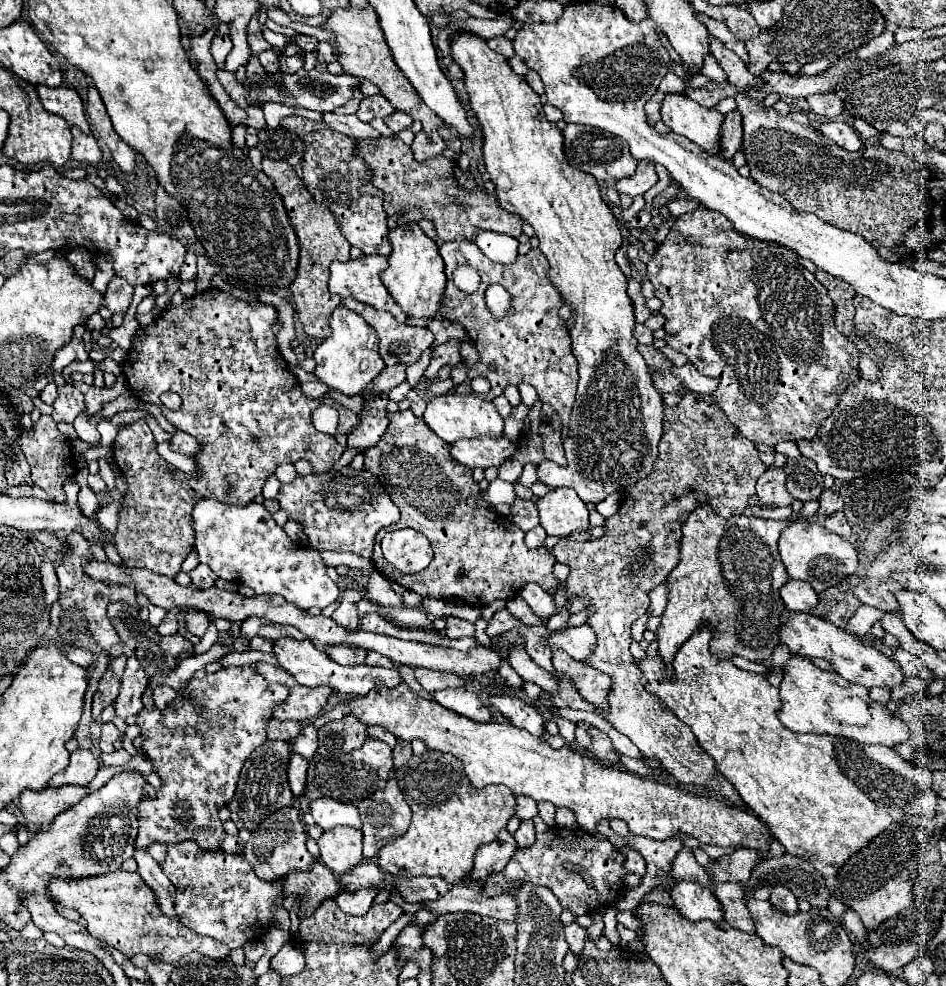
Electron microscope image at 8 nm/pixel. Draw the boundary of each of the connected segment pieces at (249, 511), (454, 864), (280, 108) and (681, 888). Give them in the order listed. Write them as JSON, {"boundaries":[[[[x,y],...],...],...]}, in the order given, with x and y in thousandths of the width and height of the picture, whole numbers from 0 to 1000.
{"boundaries":[[[[212,505],[204,513],[202,529],[206,538],[204,558],[210,570],[219,572],[229,586],[263,594],[270,602],[295,602],[320,619],[331,615],[341,619],[356,609],[358,596],[348,588],[339,562],[327,554],[312,552],[278,511],[265,509],[261,513],[248,513]]],[[[449,761],[418,781],[420,795],[437,822],[437,832],[428,848],[401,862],[403,882],[424,888],[464,888],[473,895],[487,895],[500,880],[500,866],[506,858],[525,850],[527,842],[544,826],[544,805],[530,795],[504,801],[498,797],[489,775],[475,763]]],[[[280,103],[278,108],[278,114],[280,114],[280,124],[282,124],[282,132],[289,132],[295,128],[295,120],[297,118],[305,118],[305,116],[316,116],[316,118],[322,118],[327,122],[335,122],[335,124],[341,124],[339,116],[335,114],[327,114],[322,110],[314,110],[314,108],[303,108],[303,105],[295,105],[295,103]]],[[[720,895],[711,901],[709,911],[718,923],[718,927],[730,935],[737,933],[754,933],[762,935],[764,933],[764,921],[756,907],[735,895]]]]}

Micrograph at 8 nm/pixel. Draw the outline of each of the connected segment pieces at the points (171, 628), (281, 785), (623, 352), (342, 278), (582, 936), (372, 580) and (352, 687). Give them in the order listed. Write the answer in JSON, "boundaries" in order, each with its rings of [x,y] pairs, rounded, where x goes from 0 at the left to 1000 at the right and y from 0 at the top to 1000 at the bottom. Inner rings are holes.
{"boundaries":[[[[179,619],[177,625],[172,627],[172,631],[166,635],[166,641],[168,641],[170,645],[181,645],[181,643],[185,643],[187,637],[189,637],[189,623],[191,623],[191,621],[196,621],[196,619]]],[[[280,751],[267,765],[261,769],[255,789],[251,795],[251,805],[241,815],[244,823],[244,832],[253,838],[253,841],[259,840],[268,842],[289,824],[310,817],[310,803],[305,799],[303,791],[303,777],[308,769],[308,757],[305,753],[299,751]]],[[[481,34],[477,43],[477,53],[481,63],[492,73],[492,89],[496,93],[498,110],[511,128],[513,146],[511,160],[519,185],[523,187],[523,199],[532,213],[551,219],[559,225],[570,241],[570,254],[580,266],[580,286],[591,294],[595,306],[604,312],[604,323],[599,325],[606,361],[612,369],[612,389],[610,404],[604,416],[601,440],[595,446],[599,473],[570,471],[570,489],[582,495],[606,495],[612,505],[621,511],[631,511],[644,501],[665,495],[667,491],[680,487],[692,467],[695,450],[701,442],[701,404],[688,387],[688,379],[682,363],[673,355],[673,345],[669,341],[671,323],[669,308],[661,298],[661,278],[650,268],[650,256],[656,249],[656,235],[652,221],[648,219],[642,205],[635,201],[631,183],[614,172],[606,172],[597,164],[595,140],[589,126],[582,126],[574,116],[574,105],[570,95],[547,77],[536,61],[521,53],[515,43],[500,34]]],[[[382,260],[379,264],[369,264],[369,266],[358,266],[354,264],[348,274],[350,274],[350,282],[348,282],[348,296],[358,298],[360,302],[375,302],[384,308],[390,308],[399,314],[411,314],[422,327],[430,325],[430,318],[418,308],[418,304],[411,300],[409,292],[405,290],[401,278],[407,274],[409,270],[409,262],[407,260]]],[[[606,935],[606,937],[597,939],[597,951],[599,951],[601,963],[606,968],[614,968],[616,959],[618,959],[618,953],[623,951],[623,945],[621,945],[621,941],[616,941],[610,935]]],[[[392,580],[388,590],[384,592],[384,600],[382,600],[388,609],[399,611],[403,615],[415,615],[415,617],[428,617],[426,609],[422,602],[418,602],[413,598],[413,588],[407,586],[401,580]]],[[[295,647],[291,651],[289,657],[297,677],[301,677],[308,686],[314,688],[314,692],[322,694],[322,696],[337,696],[337,694],[346,694],[352,700],[356,700],[358,704],[375,704],[375,706],[386,706],[390,700],[407,696],[407,698],[418,698],[426,692],[424,684],[420,680],[411,680],[411,677],[401,677],[401,675],[360,675],[356,671],[352,671],[341,657],[335,657],[335,653],[331,653],[329,649],[322,651],[314,651],[310,647]]]]}

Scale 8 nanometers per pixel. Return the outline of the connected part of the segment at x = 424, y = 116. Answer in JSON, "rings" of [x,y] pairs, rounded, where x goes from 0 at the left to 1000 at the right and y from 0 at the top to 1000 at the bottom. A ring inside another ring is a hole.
{"rings":[[[356,8],[350,12],[350,16],[344,20],[341,28],[346,32],[354,34],[352,47],[356,49],[356,61],[363,67],[367,75],[373,75],[377,79],[386,79],[392,85],[401,89],[401,93],[420,110],[437,118],[437,122],[447,124],[447,132],[464,132],[468,124],[453,112],[445,99],[441,99],[441,93],[430,83],[430,79],[420,71],[420,65],[415,63],[415,57],[411,55],[411,49],[407,47],[407,39],[403,34],[403,28],[399,26],[399,14],[394,14],[394,8]]]}

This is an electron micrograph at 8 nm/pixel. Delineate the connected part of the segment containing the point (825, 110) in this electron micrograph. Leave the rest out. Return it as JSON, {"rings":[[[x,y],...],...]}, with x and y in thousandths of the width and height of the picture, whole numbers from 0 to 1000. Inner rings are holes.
{"rings":[[[864,95],[864,97],[855,97],[853,99],[855,110],[868,118],[874,120],[883,120],[891,114],[891,99],[883,97],[883,95]]]}

